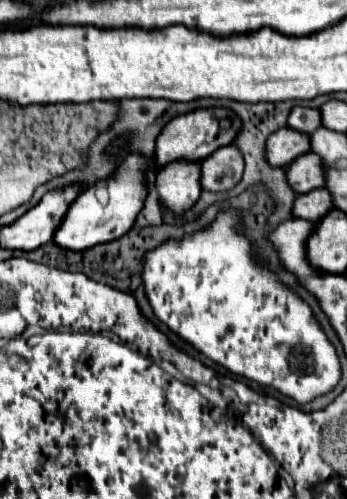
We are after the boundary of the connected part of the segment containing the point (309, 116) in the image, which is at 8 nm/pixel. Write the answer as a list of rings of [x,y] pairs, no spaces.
[[[296,106],[288,116],[288,128],[296,130],[296,132],[312,134],[318,126],[320,126],[320,122],[318,122],[318,110],[316,108]]]

